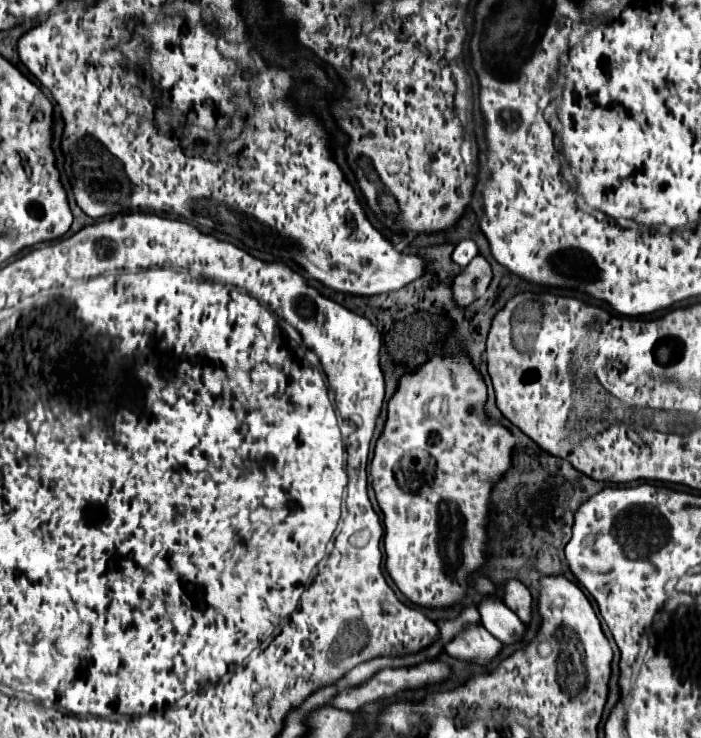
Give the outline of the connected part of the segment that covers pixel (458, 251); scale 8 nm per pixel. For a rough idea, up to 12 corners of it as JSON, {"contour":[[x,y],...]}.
{"contour":[[460,240],[452,252],[458,266],[470,264],[478,254],[476,242]]}

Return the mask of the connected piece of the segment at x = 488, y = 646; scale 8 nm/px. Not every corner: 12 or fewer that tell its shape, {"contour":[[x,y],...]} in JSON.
{"contour":[[482,624],[444,644],[460,660],[486,664],[502,642]]}

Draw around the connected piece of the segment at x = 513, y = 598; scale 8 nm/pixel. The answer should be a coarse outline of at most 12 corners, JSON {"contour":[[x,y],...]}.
{"contour":[[506,580],[504,604],[524,624],[532,616],[532,596],[520,580]]}

